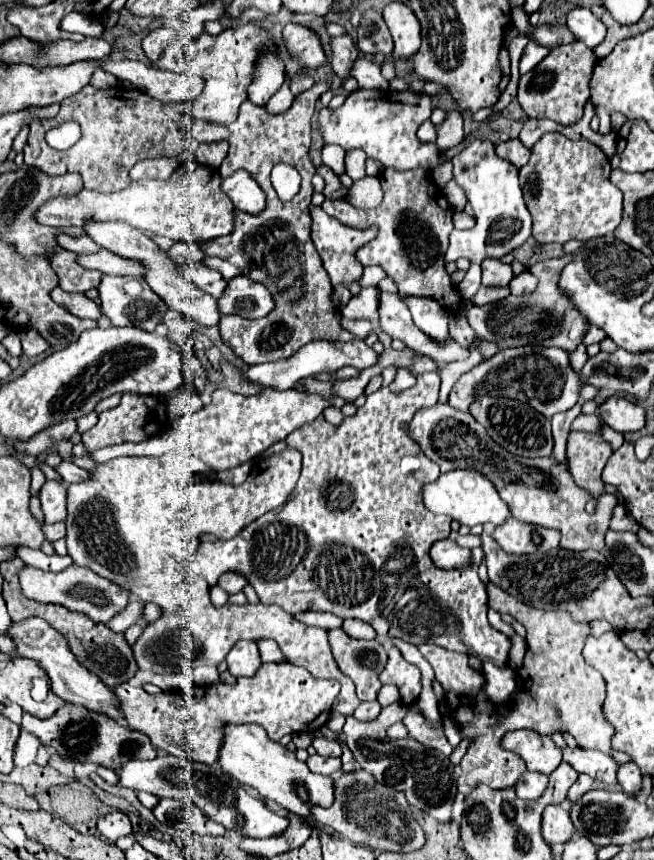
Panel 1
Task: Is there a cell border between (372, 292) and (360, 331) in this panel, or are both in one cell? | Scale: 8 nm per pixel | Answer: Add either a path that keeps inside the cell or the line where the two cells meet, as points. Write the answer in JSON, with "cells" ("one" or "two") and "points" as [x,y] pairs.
{"cells":"two","points":[[342,318],[349,318],[354,320],[367,320],[370,321],[376,327]]}

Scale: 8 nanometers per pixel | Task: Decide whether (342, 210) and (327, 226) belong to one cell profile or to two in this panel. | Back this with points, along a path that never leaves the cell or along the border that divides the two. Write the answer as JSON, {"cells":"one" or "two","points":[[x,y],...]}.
{"cells":"two","points":[[321,206],[327,215],[338,219],[343,225],[357,229],[366,229],[371,225],[378,227],[377,236],[355,253],[359,263],[364,266]]}

